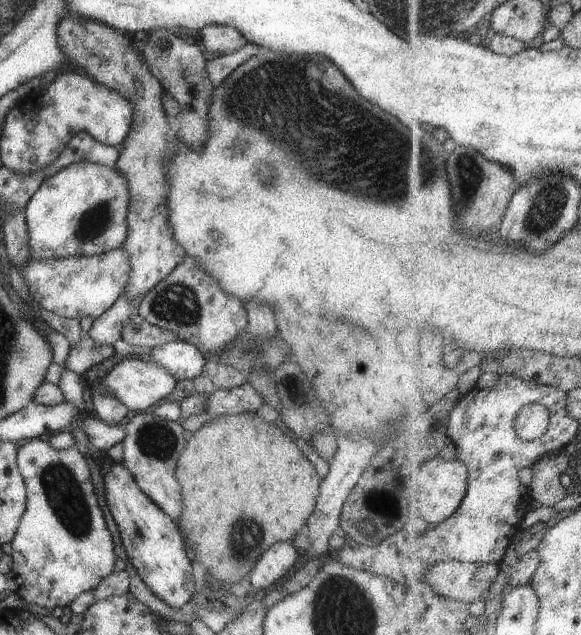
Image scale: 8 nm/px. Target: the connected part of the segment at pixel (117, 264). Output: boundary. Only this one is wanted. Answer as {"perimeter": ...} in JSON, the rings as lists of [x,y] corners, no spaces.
{"perimeter":[[[117,247],[98,255],[71,255],[58,259],[31,259],[28,254],[27,262],[20,268],[20,274],[27,284],[31,298],[39,306],[68,319],[80,319],[84,316],[91,316],[94,319],[107,310],[124,292],[129,269],[129,257],[121,247]]]}

